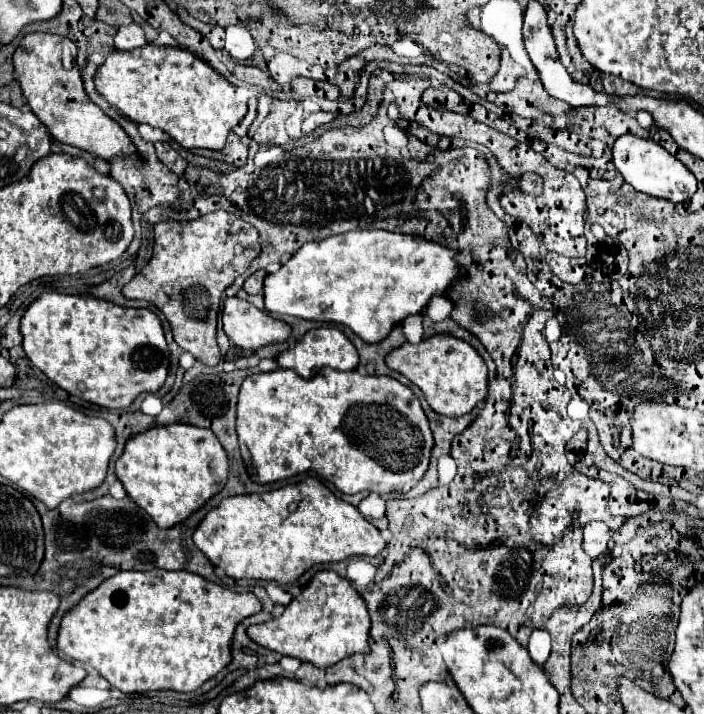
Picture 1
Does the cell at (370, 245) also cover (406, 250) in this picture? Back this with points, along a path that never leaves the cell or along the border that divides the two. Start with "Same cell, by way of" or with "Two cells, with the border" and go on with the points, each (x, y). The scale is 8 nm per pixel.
Same cell, by way of (388, 251)

